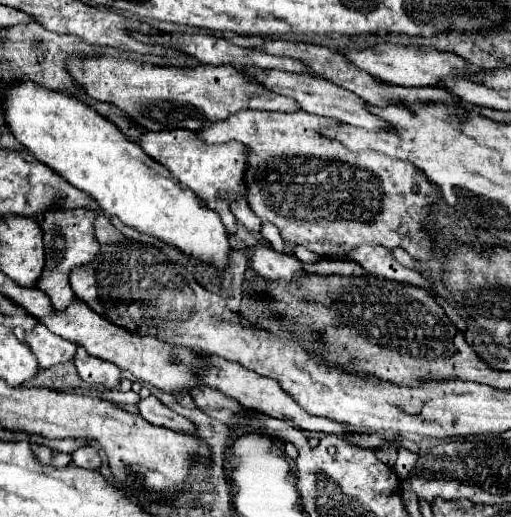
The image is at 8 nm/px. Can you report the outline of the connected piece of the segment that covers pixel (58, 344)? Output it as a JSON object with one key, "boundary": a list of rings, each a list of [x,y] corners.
{"boundary":[[[39,324],[33,332],[25,332],[25,344],[33,350],[41,368],[51,368],[55,364],[65,364],[75,360],[77,346],[49,332],[47,326]]]}

